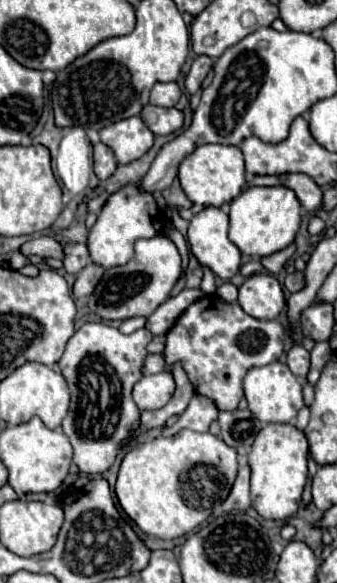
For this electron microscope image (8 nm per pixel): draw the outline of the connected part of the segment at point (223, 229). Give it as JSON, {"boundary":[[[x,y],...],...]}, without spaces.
{"boundary":[[[204,207],[188,227],[188,243],[200,265],[210,267],[218,277],[232,279],[240,269],[240,249],[228,239],[228,213],[218,207]]]}

